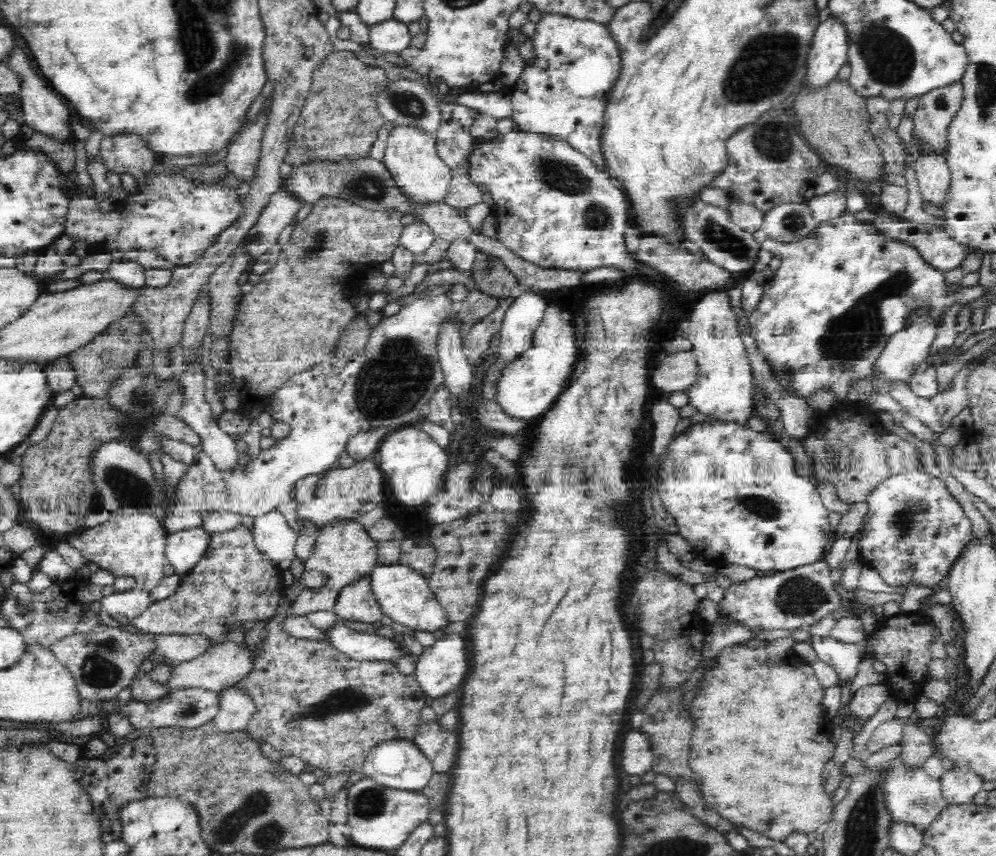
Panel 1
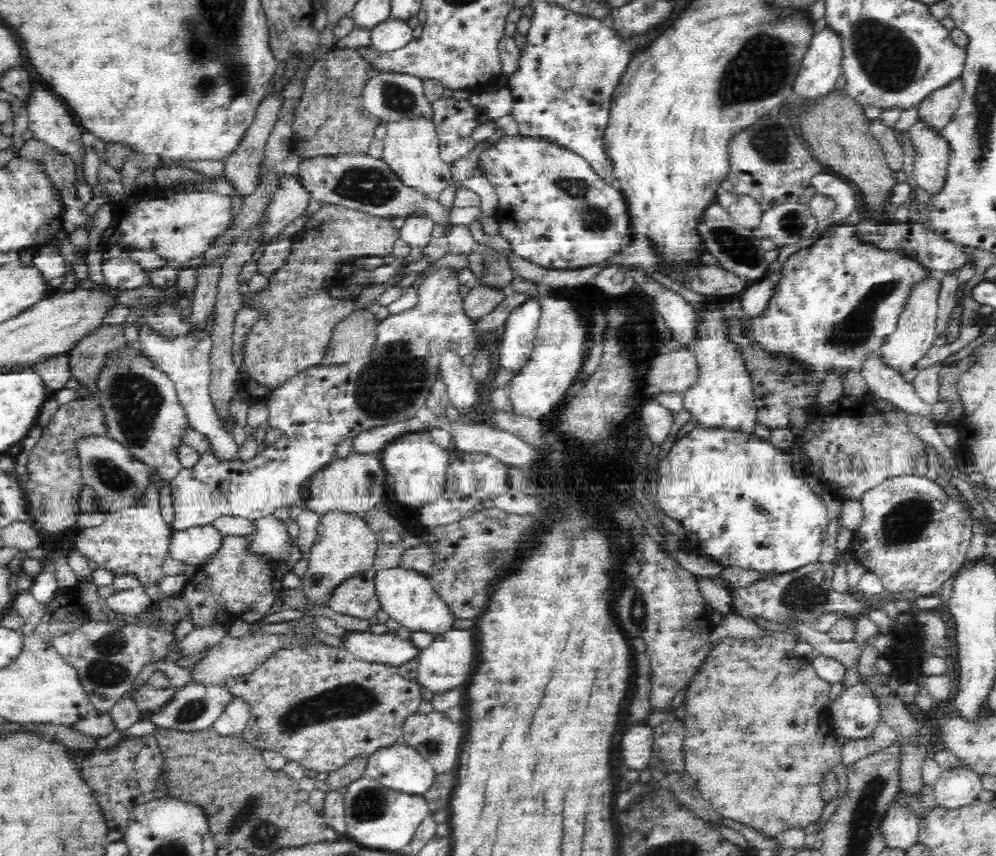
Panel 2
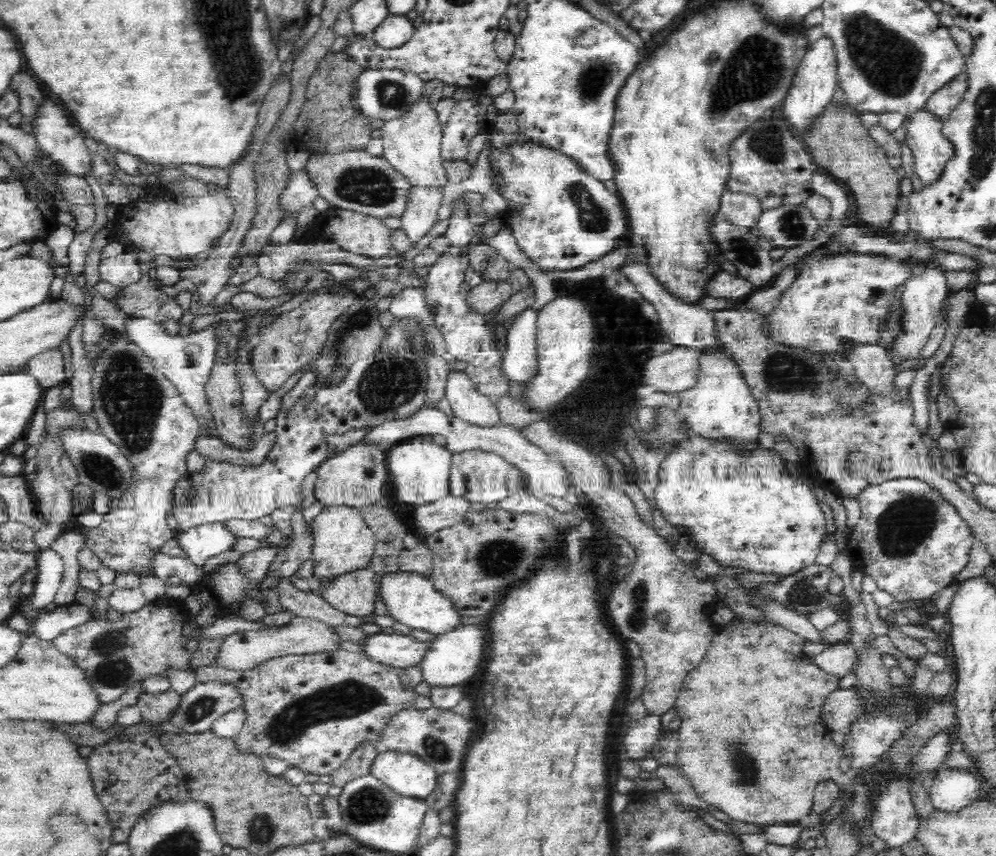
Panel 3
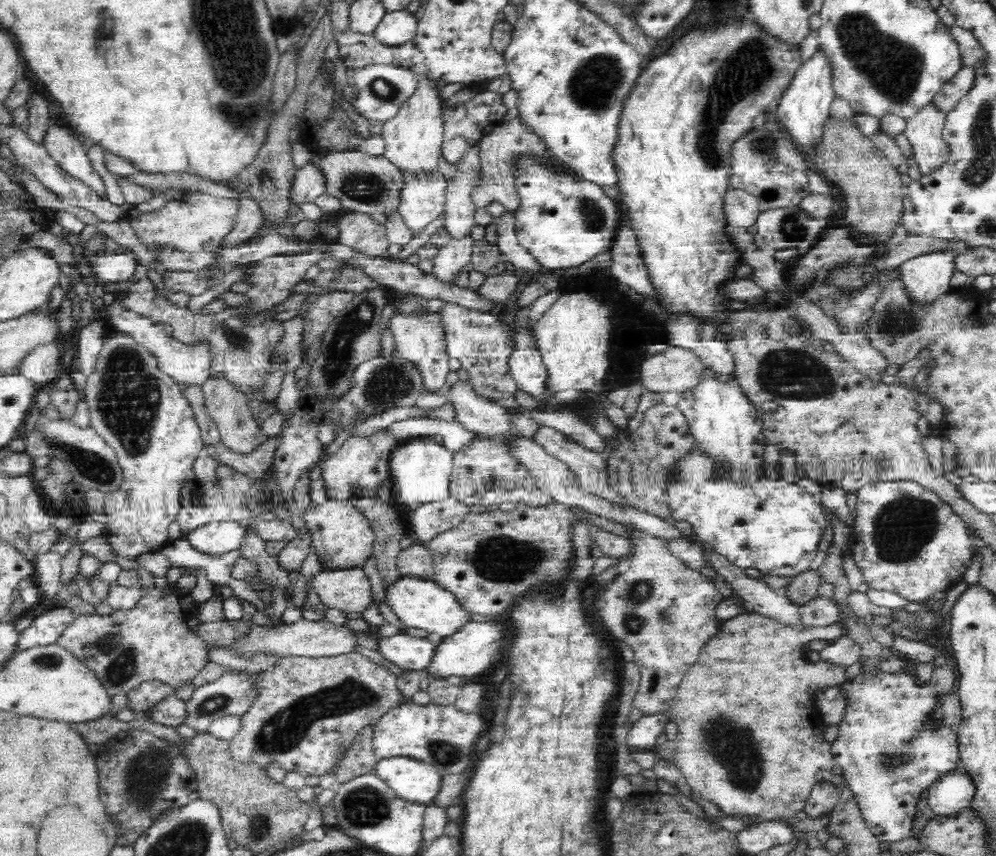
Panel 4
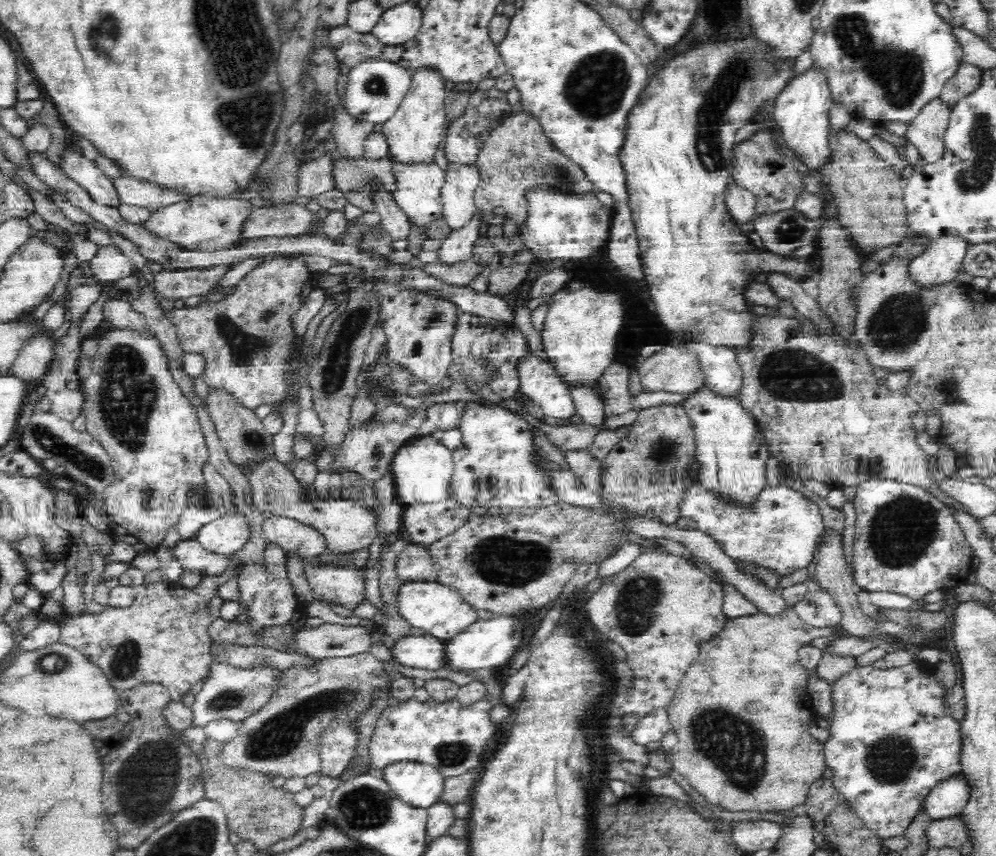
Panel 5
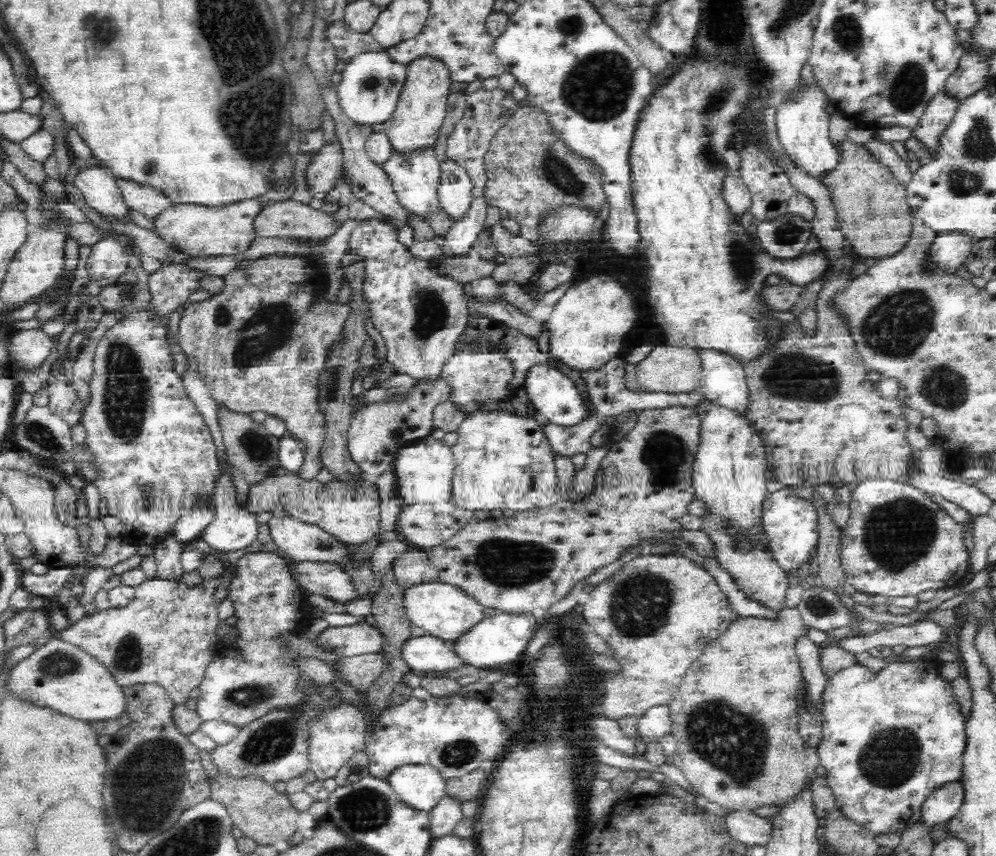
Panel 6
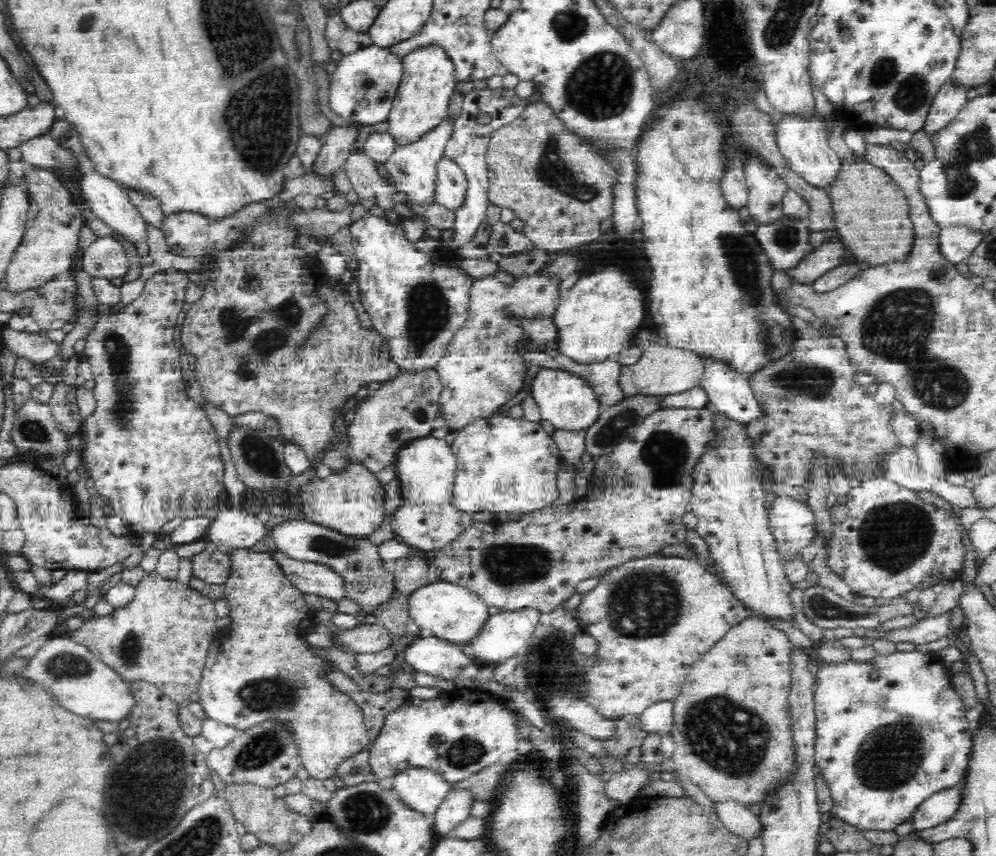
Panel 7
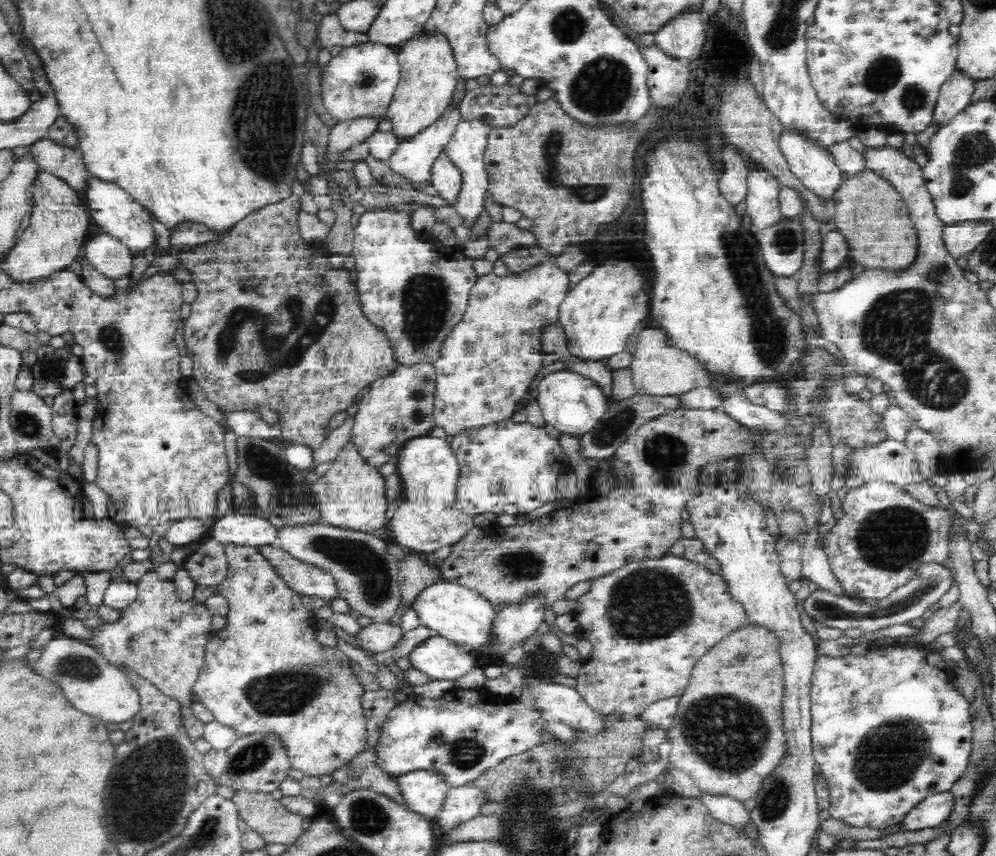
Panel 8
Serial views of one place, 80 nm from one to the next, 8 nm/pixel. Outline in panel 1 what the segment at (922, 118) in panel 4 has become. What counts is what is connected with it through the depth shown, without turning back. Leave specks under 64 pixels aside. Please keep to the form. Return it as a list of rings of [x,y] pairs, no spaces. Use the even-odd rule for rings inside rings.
[[[939,153],[916,154],[913,164],[922,200],[941,207],[950,184],[947,157]]]

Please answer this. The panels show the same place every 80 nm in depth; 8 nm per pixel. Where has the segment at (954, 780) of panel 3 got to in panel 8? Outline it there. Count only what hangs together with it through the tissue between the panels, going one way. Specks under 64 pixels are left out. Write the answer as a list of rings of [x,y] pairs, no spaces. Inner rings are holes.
[[[950,791],[927,796],[911,808],[898,824],[903,831],[922,831],[940,826],[952,810],[953,796]]]

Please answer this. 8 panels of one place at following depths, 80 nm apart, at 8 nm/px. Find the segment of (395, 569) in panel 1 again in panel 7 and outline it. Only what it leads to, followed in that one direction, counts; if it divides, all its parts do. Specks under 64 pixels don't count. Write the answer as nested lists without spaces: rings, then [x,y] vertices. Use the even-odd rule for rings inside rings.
[[[436,579],[432,584],[414,590],[408,597],[410,617],[416,621],[422,632],[434,635],[451,643],[468,647],[480,630],[486,626],[490,614],[482,597],[460,584]]]

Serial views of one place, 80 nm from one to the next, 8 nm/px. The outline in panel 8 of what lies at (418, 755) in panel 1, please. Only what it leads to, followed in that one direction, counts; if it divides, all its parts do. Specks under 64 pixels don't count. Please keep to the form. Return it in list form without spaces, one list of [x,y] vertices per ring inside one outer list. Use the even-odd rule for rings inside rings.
[[[432,771],[410,772],[396,779],[406,807],[428,821],[435,820],[450,789],[446,780]]]

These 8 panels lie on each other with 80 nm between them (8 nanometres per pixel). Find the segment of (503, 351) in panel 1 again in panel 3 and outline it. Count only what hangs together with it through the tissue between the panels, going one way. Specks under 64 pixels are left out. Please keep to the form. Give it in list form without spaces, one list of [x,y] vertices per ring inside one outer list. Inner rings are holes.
[[[526,308],[514,316],[514,322],[506,334],[506,351],[502,357],[502,369],[516,384],[528,386],[538,376],[537,312]]]

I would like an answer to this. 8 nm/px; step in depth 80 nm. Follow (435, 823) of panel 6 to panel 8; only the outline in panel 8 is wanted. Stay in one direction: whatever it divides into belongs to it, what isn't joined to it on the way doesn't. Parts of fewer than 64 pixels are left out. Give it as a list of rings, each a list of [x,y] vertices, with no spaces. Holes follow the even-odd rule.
[[[474,784],[451,788],[435,820],[443,834],[450,833],[452,828],[480,815],[486,802],[486,792]]]

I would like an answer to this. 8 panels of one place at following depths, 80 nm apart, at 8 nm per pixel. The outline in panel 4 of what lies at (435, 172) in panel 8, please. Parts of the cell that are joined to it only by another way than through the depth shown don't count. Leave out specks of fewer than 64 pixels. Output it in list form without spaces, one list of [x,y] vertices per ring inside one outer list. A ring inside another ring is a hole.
[[[471,149],[455,165],[454,174],[447,181],[445,194],[444,221],[451,238],[464,238],[475,226],[475,205],[472,204],[472,190],[481,180],[479,151]]]

